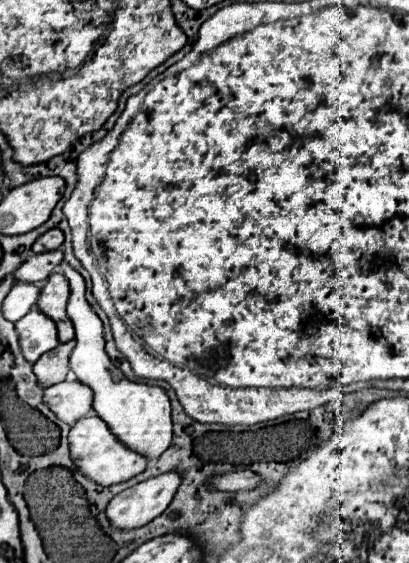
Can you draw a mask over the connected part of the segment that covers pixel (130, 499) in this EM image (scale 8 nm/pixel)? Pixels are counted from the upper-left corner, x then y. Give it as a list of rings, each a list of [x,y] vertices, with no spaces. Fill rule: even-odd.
[[[164,472],[114,496],[106,514],[116,528],[144,526],[166,510],[178,488],[180,474]]]

